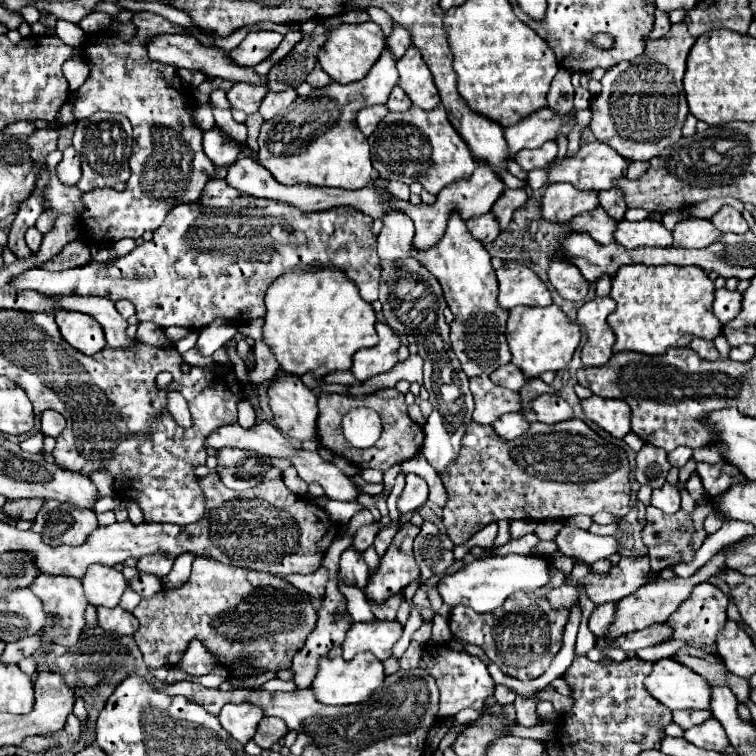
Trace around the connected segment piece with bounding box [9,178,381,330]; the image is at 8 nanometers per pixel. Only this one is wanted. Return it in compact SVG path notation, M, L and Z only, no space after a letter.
M212 178L203 189L199 204L181 204L173 208L167 220L155 230L151 242L143 242L127 256L111 262L91 262L83 268L69 268L63 272L27 270L9 280L17 290L37 290L51 296L101 296L117 302L121 298L133 302L137 320L151 320L159 328L185 326L201 330L213 320L229 320L235 326L265 318L265 292L267 288L293 266L337 266L349 278L357 280L359 292L367 302L379 298L379 256L375 252L375 234L371 232L373 218L357 208L329 208L327 212L303 212L291 204L271 202L269 206L252 206L249 195L229 188L224 179Z

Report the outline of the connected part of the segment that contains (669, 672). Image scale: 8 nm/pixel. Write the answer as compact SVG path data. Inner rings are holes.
M673 658L653 662L651 674L645 678L645 688L669 710L711 708L711 686L707 680Z

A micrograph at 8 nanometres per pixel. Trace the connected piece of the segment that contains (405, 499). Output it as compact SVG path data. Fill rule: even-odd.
M407 474L407 484L405 484L403 494L397 500L397 508L401 510L401 514L415 512L419 506L423 506L427 494L429 494L429 488L425 480L419 478L417 474Z

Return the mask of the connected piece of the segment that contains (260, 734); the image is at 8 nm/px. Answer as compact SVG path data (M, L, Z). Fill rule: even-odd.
M267 716L259 722L257 726L257 732L253 736L253 740L257 742L257 746L261 748L273 748L275 744L281 742L281 738L287 734L287 724L283 724L283 720L279 718L273 718L273 716Z

